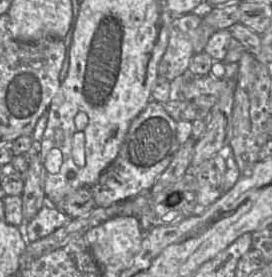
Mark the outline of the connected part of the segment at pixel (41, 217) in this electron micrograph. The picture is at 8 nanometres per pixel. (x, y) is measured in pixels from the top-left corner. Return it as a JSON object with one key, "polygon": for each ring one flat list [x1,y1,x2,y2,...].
{"polygon":[[45,204,39,210,37,215,28,223,24,223,24,218,23,218,23,223,18,228,20,230,22,238,28,243,30,243,50,235,57,229,68,224,71,220,72,218,70,216,57,209,55,206,51,204]]}

